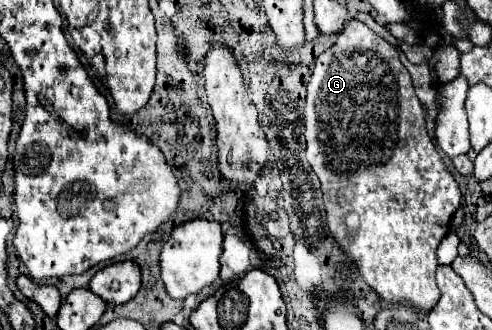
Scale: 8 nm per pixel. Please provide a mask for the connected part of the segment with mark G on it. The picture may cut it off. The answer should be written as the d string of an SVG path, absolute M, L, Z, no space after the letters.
M349 20L345 24L345 28L341 30L337 42L315 60L315 70L313 70L313 76L307 84L303 122L305 122L305 142L307 142L305 158L311 166L311 170L317 174L319 182L321 182L321 192L323 192L323 202L325 202L325 212L327 212L327 226L331 230L331 236L337 240L337 244L343 250L343 254L347 256L347 260L357 266L357 270L359 270L361 278L367 282L367 286L373 292L377 292L377 296L381 300L385 300L385 302L403 302L403 304L413 306L421 314L429 314L431 308L439 300L439 288L435 284L435 268L437 268L435 250L437 250L439 242L449 232L449 222L451 222L451 216L455 214L455 210L459 208L461 192L459 192L457 182L453 180L451 172L445 168L441 156L437 154L437 150L435 150L435 146L433 146L433 142L427 134L425 112L421 108L419 98L415 96L411 76L399 60L399 52L387 40L377 36L363 22Z

